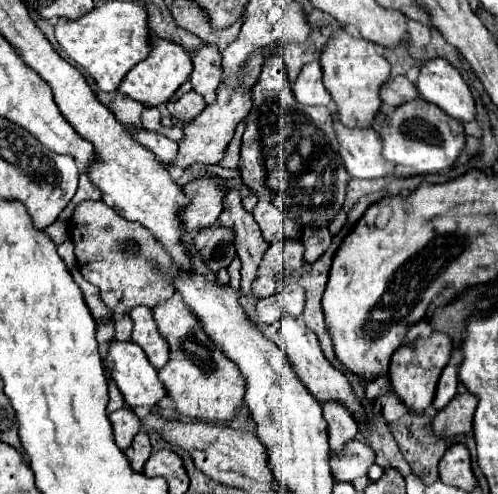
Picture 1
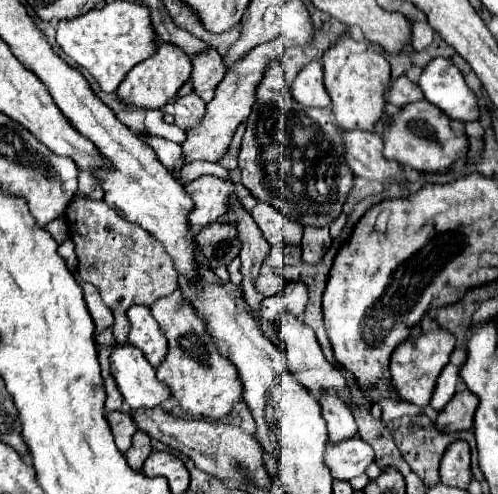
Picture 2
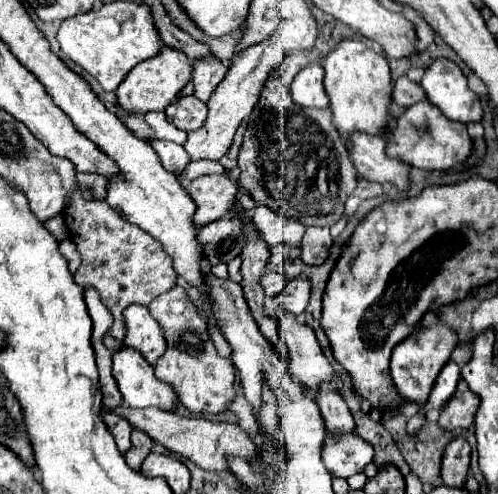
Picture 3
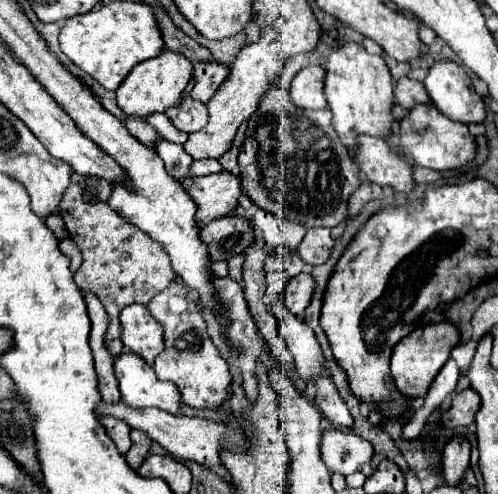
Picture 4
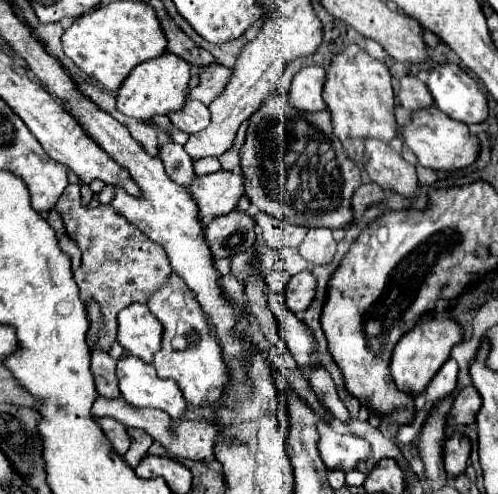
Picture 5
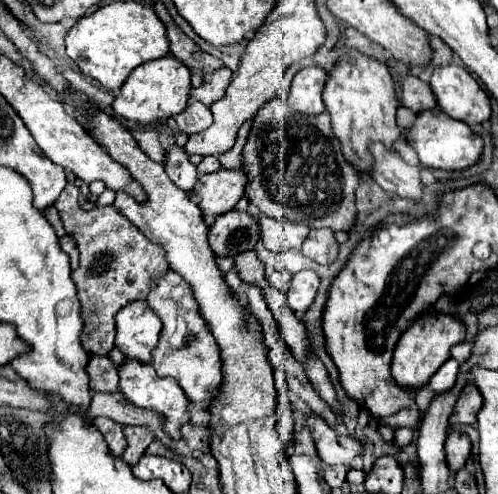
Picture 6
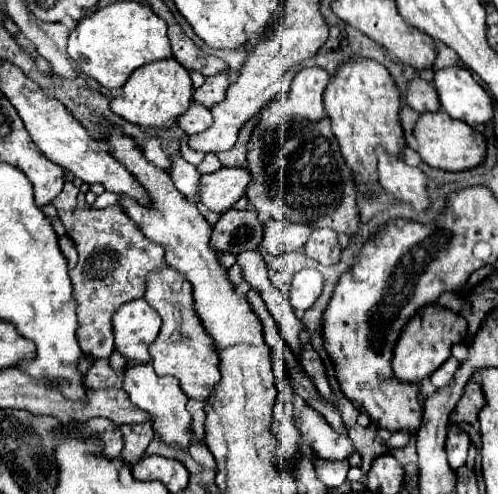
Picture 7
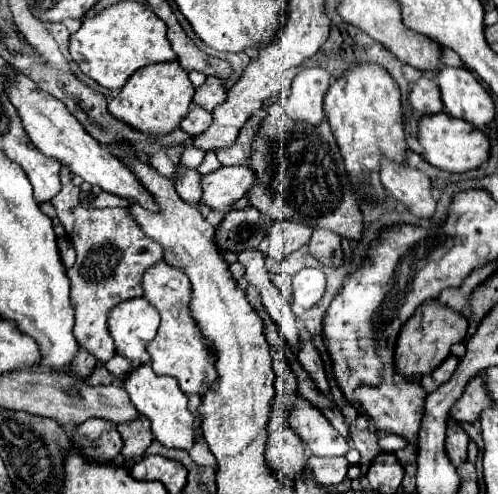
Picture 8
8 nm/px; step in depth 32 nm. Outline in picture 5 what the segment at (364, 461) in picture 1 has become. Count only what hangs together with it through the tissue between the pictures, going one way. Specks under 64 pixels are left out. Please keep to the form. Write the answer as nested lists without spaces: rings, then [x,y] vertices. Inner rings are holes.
[[[318,420],[318,452],[328,468],[356,470],[356,462],[364,462],[370,454],[370,444],[358,436],[342,436],[332,430],[326,420]]]

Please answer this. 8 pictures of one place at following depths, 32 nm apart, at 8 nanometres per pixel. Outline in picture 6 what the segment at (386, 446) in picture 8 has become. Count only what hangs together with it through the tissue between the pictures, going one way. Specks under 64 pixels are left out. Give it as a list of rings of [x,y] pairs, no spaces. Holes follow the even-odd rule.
[[[400,428],[400,430],[394,432],[392,444],[398,446],[398,448],[404,448],[404,446],[408,446],[412,442],[414,434],[416,434],[416,428]]]

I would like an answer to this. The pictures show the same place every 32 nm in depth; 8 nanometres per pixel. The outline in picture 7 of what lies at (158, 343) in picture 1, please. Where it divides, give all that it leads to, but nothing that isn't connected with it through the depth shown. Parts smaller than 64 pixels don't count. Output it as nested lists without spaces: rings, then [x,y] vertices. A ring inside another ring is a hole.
[[[144,298],[122,304],[112,314],[112,332],[116,350],[132,364],[150,362],[148,346],[160,330],[158,312]]]

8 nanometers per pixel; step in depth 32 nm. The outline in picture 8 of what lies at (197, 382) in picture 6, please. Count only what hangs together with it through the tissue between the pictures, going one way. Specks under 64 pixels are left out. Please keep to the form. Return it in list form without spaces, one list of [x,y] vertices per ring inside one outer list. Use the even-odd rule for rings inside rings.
[[[164,260],[150,266],[144,272],[144,298],[160,312],[160,326],[158,332],[152,340],[152,344],[148,344],[148,354],[150,354],[150,366],[156,374],[168,374],[174,376],[178,380],[178,386],[186,392],[186,394],[200,394],[204,392],[204,388],[208,388],[208,384],[212,380],[216,380],[216,370],[214,370],[214,356],[208,350],[208,346],[204,344],[190,312],[188,312],[188,302],[190,302],[190,280],[186,278],[186,274],[180,268],[174,268],[170,264],[166,264]],[[170,280],[178,280],[180,286],[172,288]]]

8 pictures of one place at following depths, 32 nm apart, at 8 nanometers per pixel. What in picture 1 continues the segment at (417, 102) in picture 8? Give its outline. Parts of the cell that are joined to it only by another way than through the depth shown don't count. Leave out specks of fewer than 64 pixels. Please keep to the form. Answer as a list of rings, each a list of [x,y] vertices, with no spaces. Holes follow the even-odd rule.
[[[396,76],[394,80],[390,80],[388,84],[382,86],[382,102],[384,104],[400,106],[400,104],[416,100],[416,98],[420,98],[418,88],[414,88],[414,84],[406,76]]]

